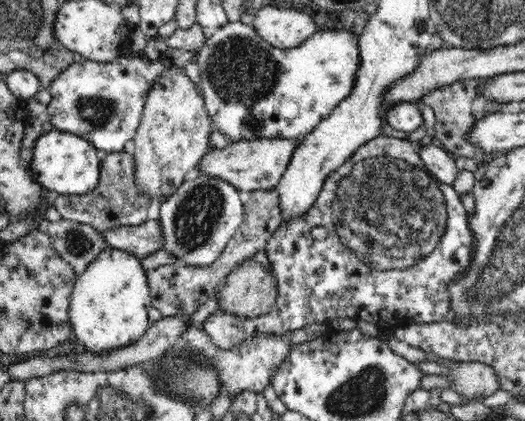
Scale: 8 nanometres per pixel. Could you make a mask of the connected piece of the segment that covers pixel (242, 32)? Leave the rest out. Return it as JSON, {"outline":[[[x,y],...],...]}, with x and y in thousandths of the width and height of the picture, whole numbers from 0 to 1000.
{"outline":[[[438,52],[408,74],[404,88],[392,93],[389,109],[375,124],[375,147],[381,164],[379,214],[389,233],[392,264],[400,273],[404,292],[411,295],[415,306],[429,325],[434,325],[438,337],[448,337],[455,330],[497,330],[510,325],[512,330],[571,330],[579,328],[592,309],[600,306],[613,283],[619,283],[638,254],[646,252],[669,226],[669,214],[674,211],[674,192],[680,188],[682,159],[688,154],[688,121],[684,116],[684,88],[665,74],[638,74],[629,67],[610,67],[594,88],[589,88],[579,102],[566,112],[528,114],[516,109],[509,97],[503,97],[484,69],[484,59],[455,52]]]}

